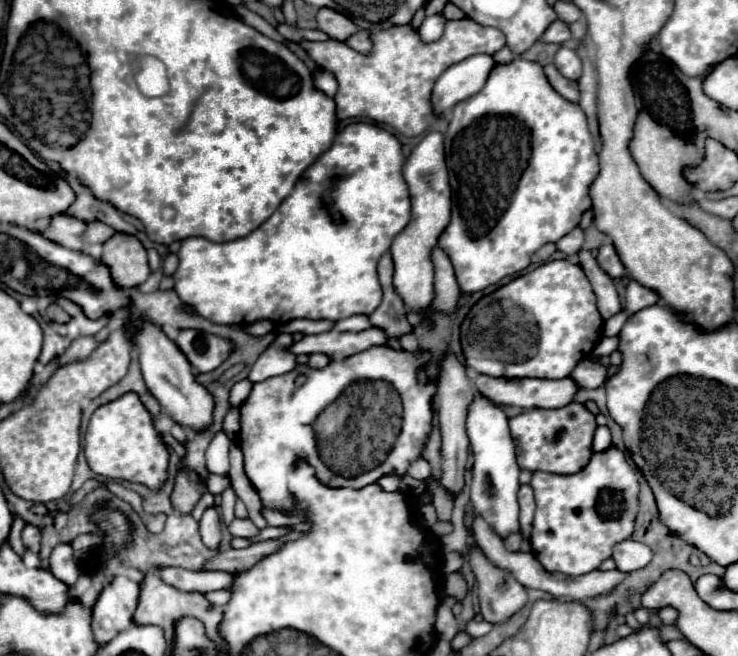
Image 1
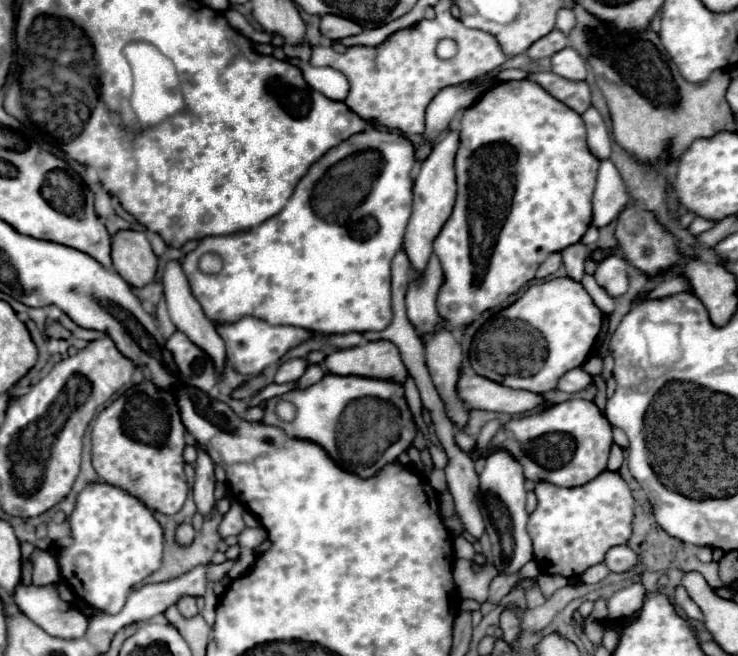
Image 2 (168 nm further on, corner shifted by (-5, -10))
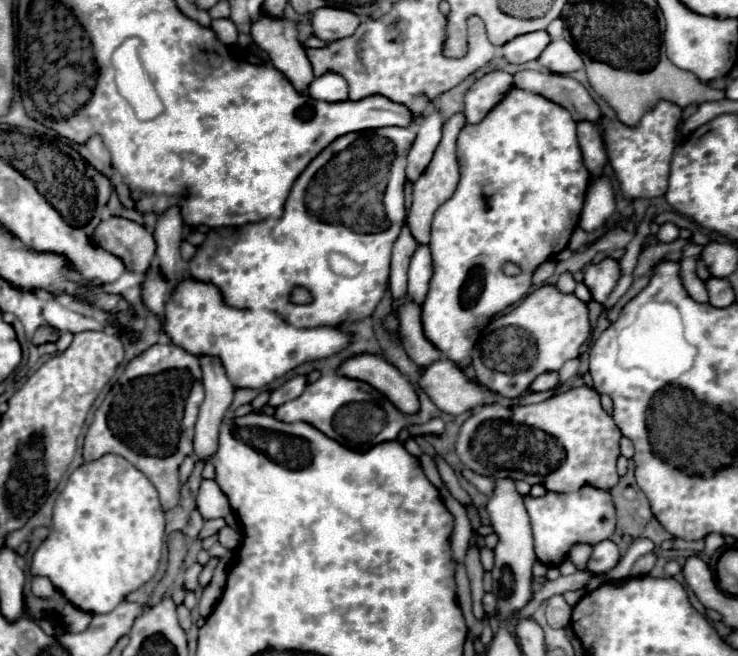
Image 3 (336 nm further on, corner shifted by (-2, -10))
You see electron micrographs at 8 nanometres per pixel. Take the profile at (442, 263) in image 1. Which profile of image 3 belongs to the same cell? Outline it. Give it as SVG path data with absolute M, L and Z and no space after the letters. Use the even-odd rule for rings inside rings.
M420 244L412 256L408 270L408 298L422 304L428 292L428 282L432 278L432 256L428 244Z

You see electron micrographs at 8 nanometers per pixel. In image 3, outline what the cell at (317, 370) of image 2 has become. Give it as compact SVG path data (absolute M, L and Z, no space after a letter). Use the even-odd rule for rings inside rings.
M296 376L296 378L292 378L292 380L288 380L282 388L278 388L278 390L274 390L272 394L270 394L270 406L280 406L280 404L284 404L284 402L288 402L288 400L294 400L294 398L298 398L300 394L302 394L302 390L304 390L304 386L306 386L306 376Z

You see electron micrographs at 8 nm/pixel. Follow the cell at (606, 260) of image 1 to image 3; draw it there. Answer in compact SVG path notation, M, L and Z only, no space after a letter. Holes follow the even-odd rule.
M602 260L584 268L584 284L588 286L592 300L604 302L620 278L620 266L614 260Z

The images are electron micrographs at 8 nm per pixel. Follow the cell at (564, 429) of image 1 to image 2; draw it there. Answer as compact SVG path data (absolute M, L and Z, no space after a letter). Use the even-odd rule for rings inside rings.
M567 400L553 404L531 416L509 420L491 440L491 448L509 450L523 466L525 478L555 486L583 486L607 470L607 456L613 444L611 424L587 400Z

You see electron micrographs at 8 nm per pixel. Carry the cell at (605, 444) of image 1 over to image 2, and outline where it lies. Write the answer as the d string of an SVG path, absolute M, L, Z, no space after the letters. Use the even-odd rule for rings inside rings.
M613 444L613 446L611 446L611 454L609 454L607 468L609 468L609 470L619 470L621 462L623 462L623 450L621 450L617 444Z

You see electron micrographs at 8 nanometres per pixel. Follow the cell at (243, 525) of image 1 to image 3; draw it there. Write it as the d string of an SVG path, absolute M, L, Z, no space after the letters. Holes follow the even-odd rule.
M220 518L220 520L206 520L204 522L204 528L202 528L202 532L198 534L198 538L202 540L202 538L208 538L208 536L212 536L212 534L216 534L220 528L224 528L226 526L226 522L224 522L224 518Z

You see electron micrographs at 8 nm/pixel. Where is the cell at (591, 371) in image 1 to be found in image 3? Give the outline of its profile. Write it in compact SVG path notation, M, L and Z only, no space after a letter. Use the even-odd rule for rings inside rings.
M544 372L540 374L532 384L530 384L530 392L544 392L544 390L550 390L558 384L558 374L556 372Z

